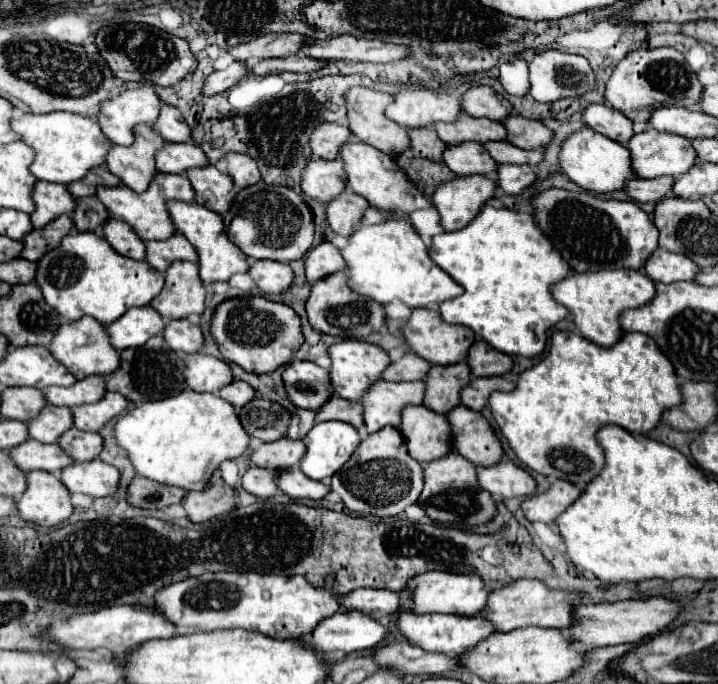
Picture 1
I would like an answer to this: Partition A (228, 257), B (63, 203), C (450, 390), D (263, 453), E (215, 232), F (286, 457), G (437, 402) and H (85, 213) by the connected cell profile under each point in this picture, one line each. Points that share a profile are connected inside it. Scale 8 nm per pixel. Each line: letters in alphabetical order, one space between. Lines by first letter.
A E
B
C G
D F
H

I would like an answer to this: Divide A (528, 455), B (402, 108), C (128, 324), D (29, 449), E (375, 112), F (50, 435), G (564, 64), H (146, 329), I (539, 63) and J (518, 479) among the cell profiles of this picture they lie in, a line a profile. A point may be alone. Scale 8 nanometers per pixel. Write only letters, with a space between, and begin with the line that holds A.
A
B
C H
D
E
F
G I
J

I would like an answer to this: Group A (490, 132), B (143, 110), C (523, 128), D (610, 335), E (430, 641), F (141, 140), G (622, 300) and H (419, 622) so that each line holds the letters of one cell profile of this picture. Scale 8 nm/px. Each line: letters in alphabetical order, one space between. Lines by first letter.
A
B
C
D G
E H
F

